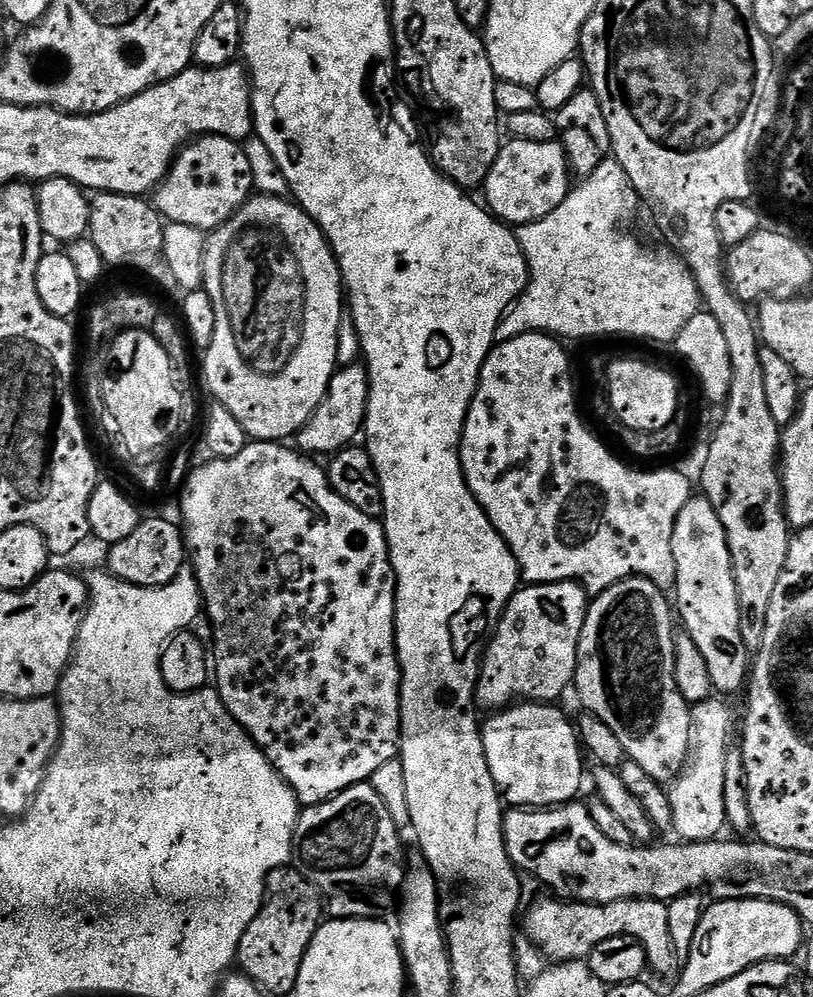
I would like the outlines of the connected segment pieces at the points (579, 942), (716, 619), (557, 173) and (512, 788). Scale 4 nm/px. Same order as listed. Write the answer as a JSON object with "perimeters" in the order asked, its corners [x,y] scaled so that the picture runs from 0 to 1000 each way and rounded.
{"perimeters":[[[[678,902],[662,904],[645,919],[648,946],[656,947],[670,964],[718,963],[728,956],[731,949],[756,939],[777,939],[802,965],[828,958],[820,906],[809,903],[761,903],[742,908]]],[[[863,495],[852,496],[851,501],[844,504],[844,508],[839,508],[839,512],[834,516],[834,524],[829,524],[829,540],[827,541],[829,548],[829,564],[831,565],[831,588],[829,591],[829,610],[834,615],[834,622],[839,627],[840,633],[849,636],[849,640],[854,640],[854,648],[859,648],[859,652],[863,652],[863,660],[868,660],[868,669],[873,672],[873,684],[877,691],[882,695],[886,694],[905,694],[916,689],[918,683],[923,677],[923,655],[915,641],[910,638],[910,621],[908,620],[908,596],[905,595],[905,585],[903,584],[903,576],[900,575],[900,561],[898,560],[898,552],[893,544],[893,532],[888,532],[888,524],[883,520],[883,516],[878,512],[878,508],[873,508],[873,504]]],[[[626,139],[616,147],[613,158],[598,179],[593,193],[594,196],[600,196],[599,208],[611,221],[626,227],[643,227],[658,221],[672,219],[672,215],[677,215],[677,211],[686,211],[686,207],[691,207],[691,203],[701,192],[699,177],[701,178],[699,154],[689,143]]],[[[636,704],[619,712],[611,713],[600,723],[594,723],[593,737],[598,768],[608,780],[608,788],[615,794],[615,801],[621,807],[635,812],[663,812],[665,810],[688,810],[690,806],[701,806],[721,786],[718,766],[721,758],[713,749],[713,739],[702,721],[694,719],[689,708],[674,704]]]]}

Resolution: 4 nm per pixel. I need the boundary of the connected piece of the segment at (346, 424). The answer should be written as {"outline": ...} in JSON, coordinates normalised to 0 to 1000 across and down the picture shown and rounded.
{"outline":[[[439,363],[427,367],[415,368],[408,382],[403,384],[403,390],[399,392],[399,398],[394,400],[394,406],[383,410],[379,422],[374,430],[365,432],[362,437],[363,448],[370,454],[384,459],[402,458],[412,455],[419,449],[427,449],[434,444],[437,437],[444,436],[453,410],[453,371],[446,364]]]}

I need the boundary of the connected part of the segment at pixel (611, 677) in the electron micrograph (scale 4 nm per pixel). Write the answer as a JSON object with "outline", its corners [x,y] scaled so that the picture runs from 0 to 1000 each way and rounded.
{"outline":[[[780,578],[775,582],[766,582],[755,588],[750,588],[744,594],[738,595],[724,605],[723,615],[721,616],[721,624],[716,628],[716,636],[711,644],[711,664],[708,665],[708,680],[706,683],[706,694],[713,697],[717,713],[728,714],[736,720],[740,720],[740,724],[745,724],[745,728],[750,728],[750,732],[755,732],[755,740],[760,740],[760,744],[765,744],[765,752],[769,759],[780,764],[785,764],[785,768],[790,768],[790,772],[795,772],[795,776],[800,776],[800,780],[813,784],[825,784],[841,773],[844,763],[849,758],[849,743],[851,740],[851,728],[854,718],[849,715],[849,707],[839,700],[839,696],[834,692],[834,684],[829,680],[829,660],[831,659],[831,640],[833,631],[827,631],[827,622],[829,626],[829,610],[819,599],[818,591],[811,590],[803,582],[793,582],[791,578]]]}

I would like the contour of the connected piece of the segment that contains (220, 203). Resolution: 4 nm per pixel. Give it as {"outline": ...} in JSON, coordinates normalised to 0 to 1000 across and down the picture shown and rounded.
{"outline":[[[248,136],[221,149],[207,170],[207,178],[189,194],[189,204],[207,225],[239,227],[256,235],[272,229],[311,193],[300,144],[277,136]]]}

